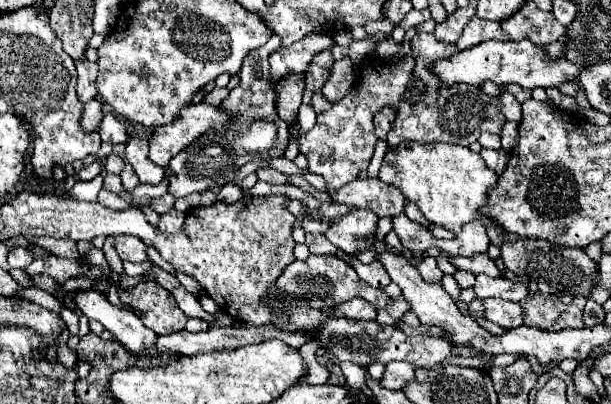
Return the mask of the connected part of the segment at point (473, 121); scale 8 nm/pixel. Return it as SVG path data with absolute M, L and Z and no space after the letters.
M416 33L412 39L412 54L416 59L414 76L425 83L424 99L416 103L400 103L396 119L392 123L392 131L388 133L388 145L396 147L400 141L418 141L418 143L454 143L454 145L470 145L478 141L482 131L500 135L502 125L506 123L500 113L500 97L486 95L480 87L456 85L448 89L440 89L440 81L428 69L430 64L444 59L444 55L454 55L458 47L450 43L438 41L432 33Z

